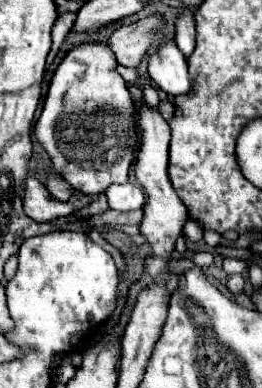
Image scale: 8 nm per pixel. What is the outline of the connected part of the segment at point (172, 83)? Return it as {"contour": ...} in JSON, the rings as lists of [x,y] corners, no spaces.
{"contour":[[[165,40],[161,48],[149,58],[151,80],[167,92],[169,98],[189,94],[191,80],[187,74],[187,60],[173,40]]]}

